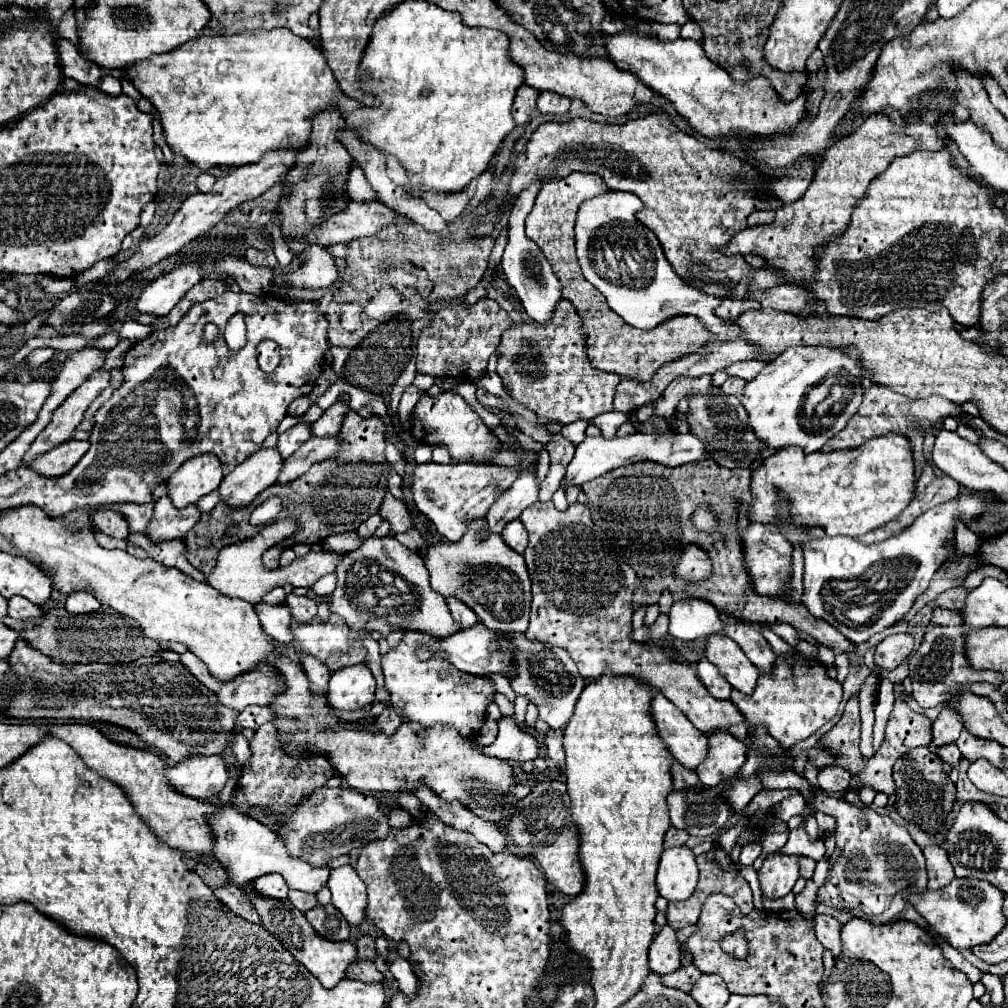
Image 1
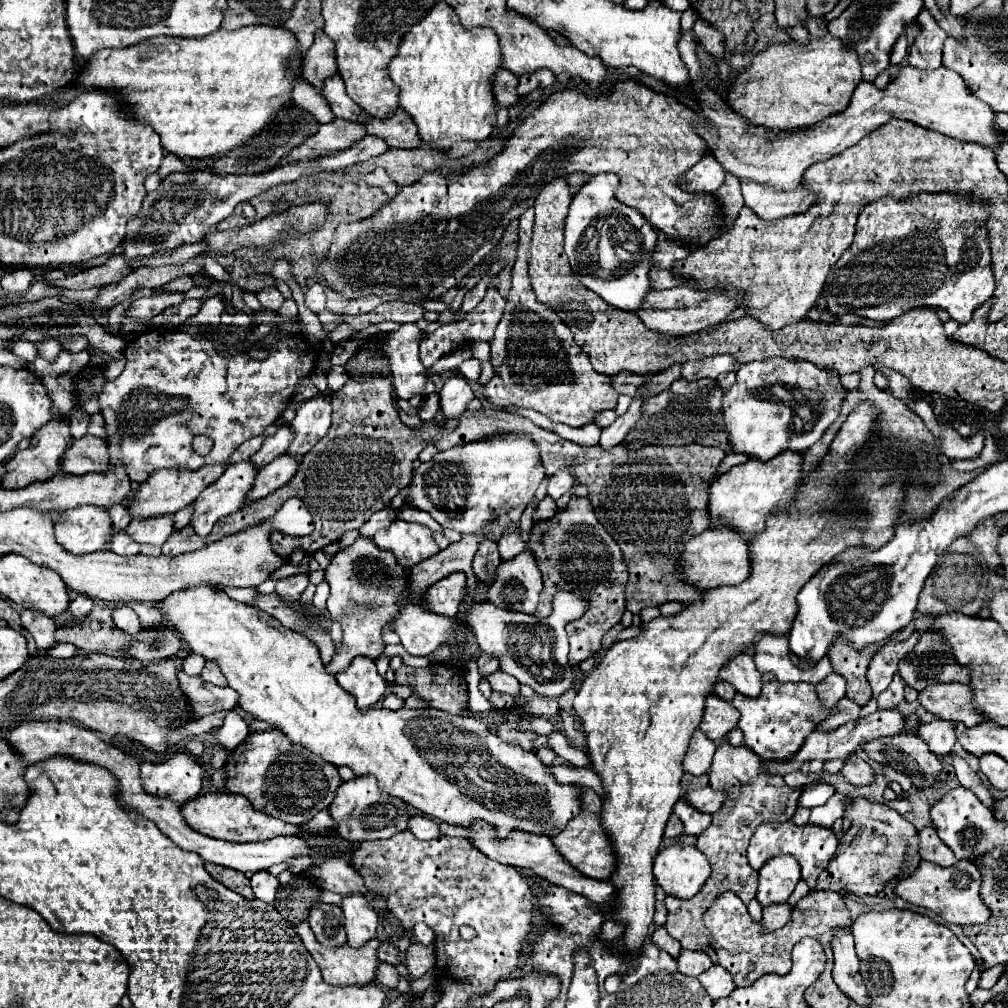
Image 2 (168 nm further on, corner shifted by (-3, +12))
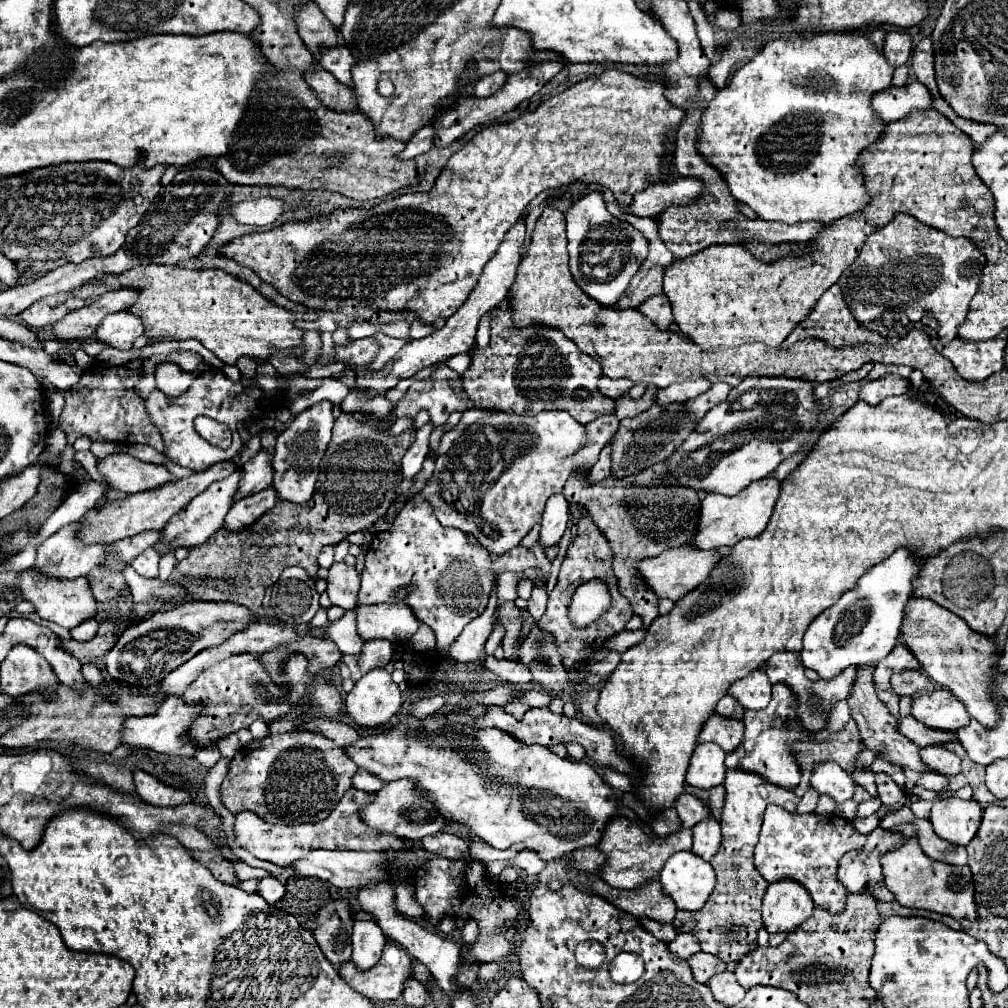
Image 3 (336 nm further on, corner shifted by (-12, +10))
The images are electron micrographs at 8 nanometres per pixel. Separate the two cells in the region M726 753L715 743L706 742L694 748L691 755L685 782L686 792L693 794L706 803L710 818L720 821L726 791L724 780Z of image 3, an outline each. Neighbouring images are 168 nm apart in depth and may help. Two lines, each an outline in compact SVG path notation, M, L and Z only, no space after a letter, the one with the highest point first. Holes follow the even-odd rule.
M706 742L694 748L691 755L685 782L689 788L710 790L724 785L726 753L715 743Z
M724 785L713 787L710 790L692 787L687 788L686 792L693 794L698 799L702 799L706 803L707 809L710 810L710 818L720 821L726 796Z

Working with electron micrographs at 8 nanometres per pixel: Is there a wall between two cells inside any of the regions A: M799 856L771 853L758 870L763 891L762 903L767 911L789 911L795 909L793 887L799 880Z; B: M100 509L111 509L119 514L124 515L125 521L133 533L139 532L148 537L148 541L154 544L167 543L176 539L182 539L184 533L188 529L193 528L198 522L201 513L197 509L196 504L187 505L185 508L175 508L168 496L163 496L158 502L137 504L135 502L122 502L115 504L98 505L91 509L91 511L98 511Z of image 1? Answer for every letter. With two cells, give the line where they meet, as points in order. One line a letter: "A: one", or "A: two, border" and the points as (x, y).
A: two, border (791, 893), (789, 892), (782, 897), (772, 899), (763, 897)
B: two, border (154, 503), (150, 517), (143, 529), (144, 534)

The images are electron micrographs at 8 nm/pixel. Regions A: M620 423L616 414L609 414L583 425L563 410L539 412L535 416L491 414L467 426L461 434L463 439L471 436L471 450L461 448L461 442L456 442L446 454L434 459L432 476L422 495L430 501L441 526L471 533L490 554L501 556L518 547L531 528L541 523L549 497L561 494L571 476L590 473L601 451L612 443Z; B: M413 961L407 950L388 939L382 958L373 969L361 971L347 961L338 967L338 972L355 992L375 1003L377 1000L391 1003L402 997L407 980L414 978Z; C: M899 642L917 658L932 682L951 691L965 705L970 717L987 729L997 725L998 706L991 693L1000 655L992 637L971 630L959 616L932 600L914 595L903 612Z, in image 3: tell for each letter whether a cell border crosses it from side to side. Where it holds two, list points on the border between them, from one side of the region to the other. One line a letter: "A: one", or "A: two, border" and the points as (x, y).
A: one
B: one
C: one

